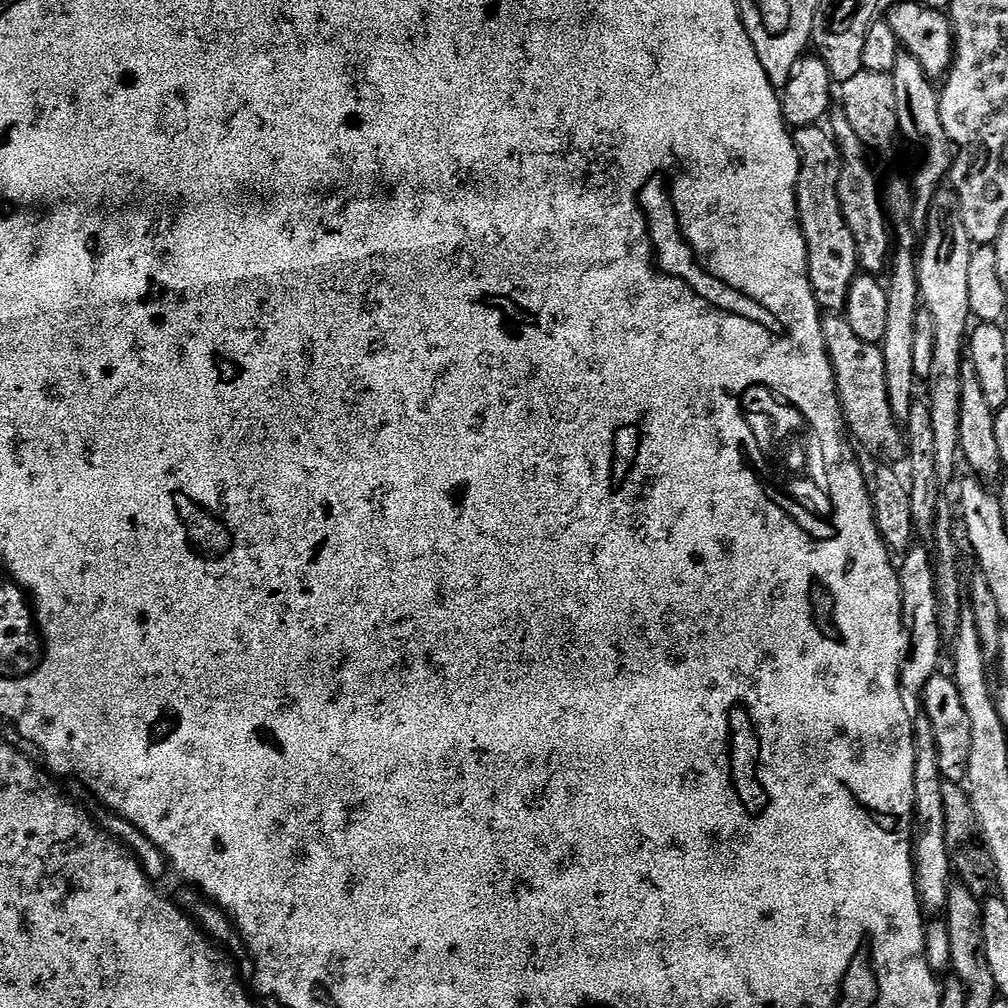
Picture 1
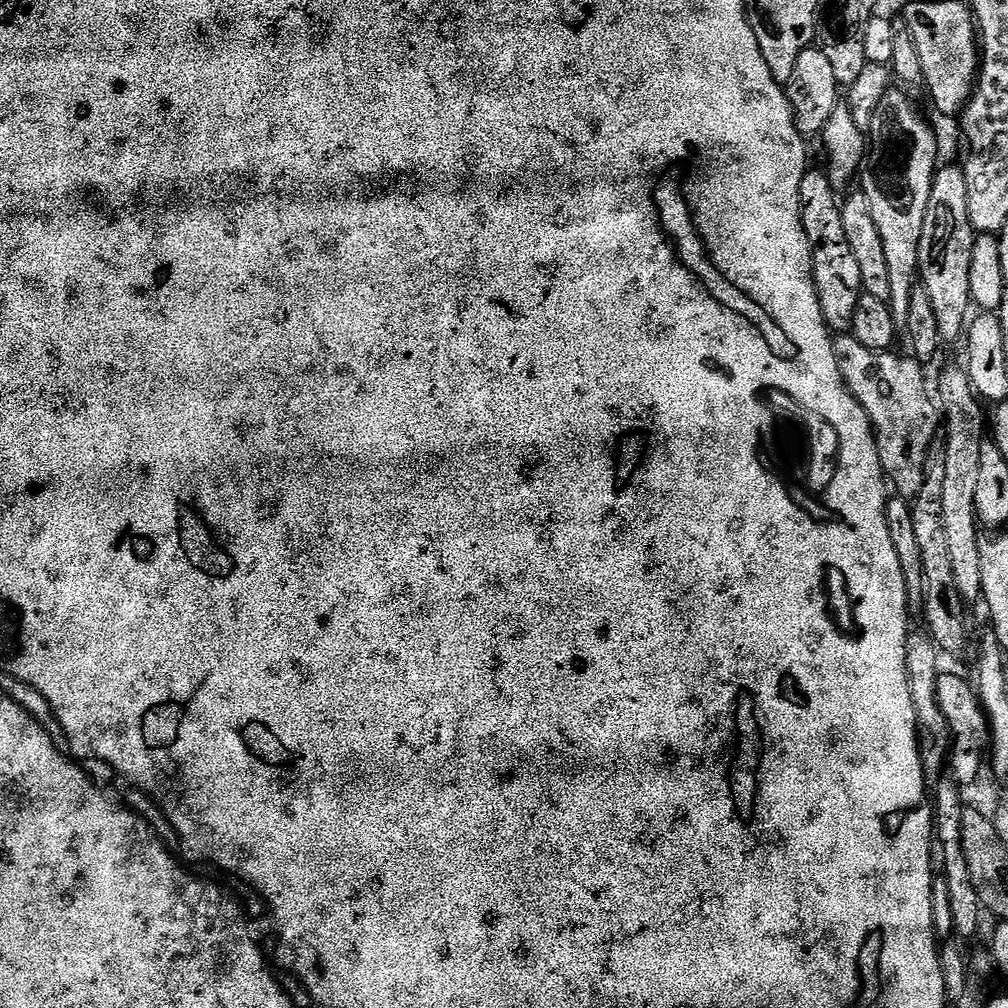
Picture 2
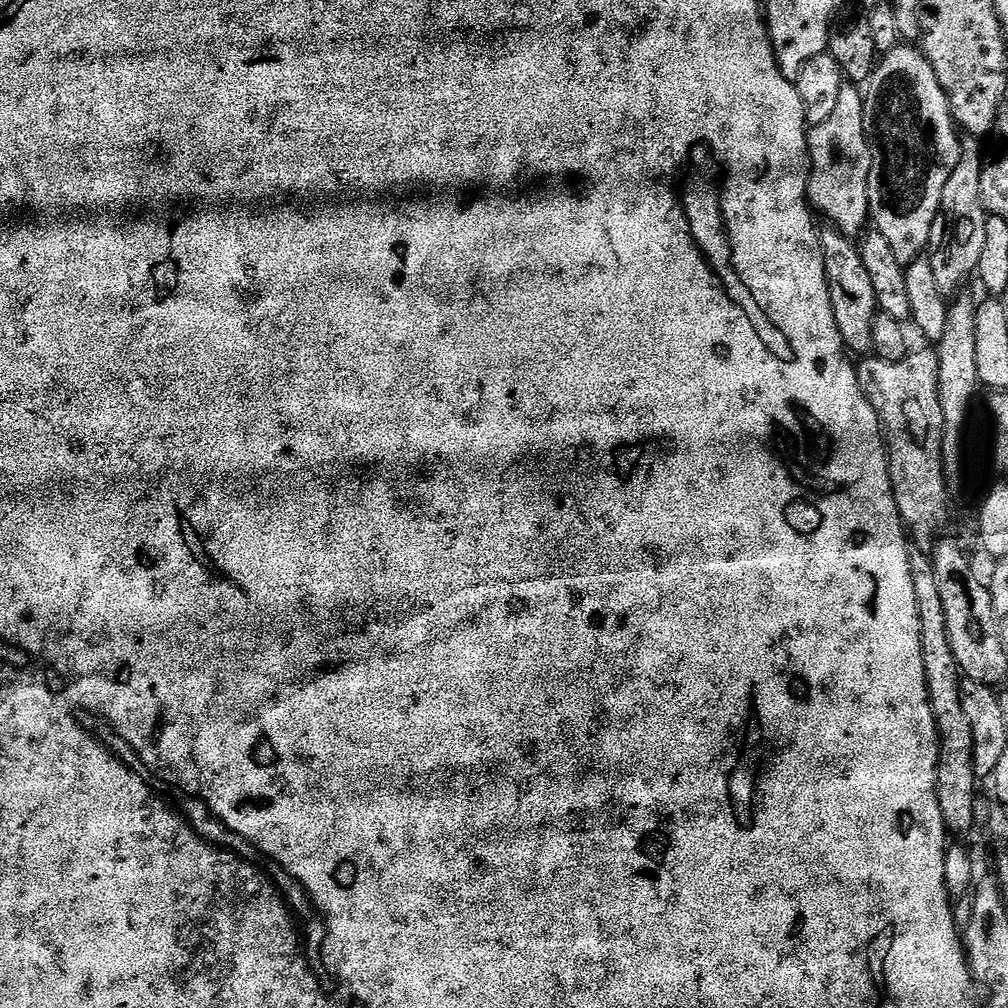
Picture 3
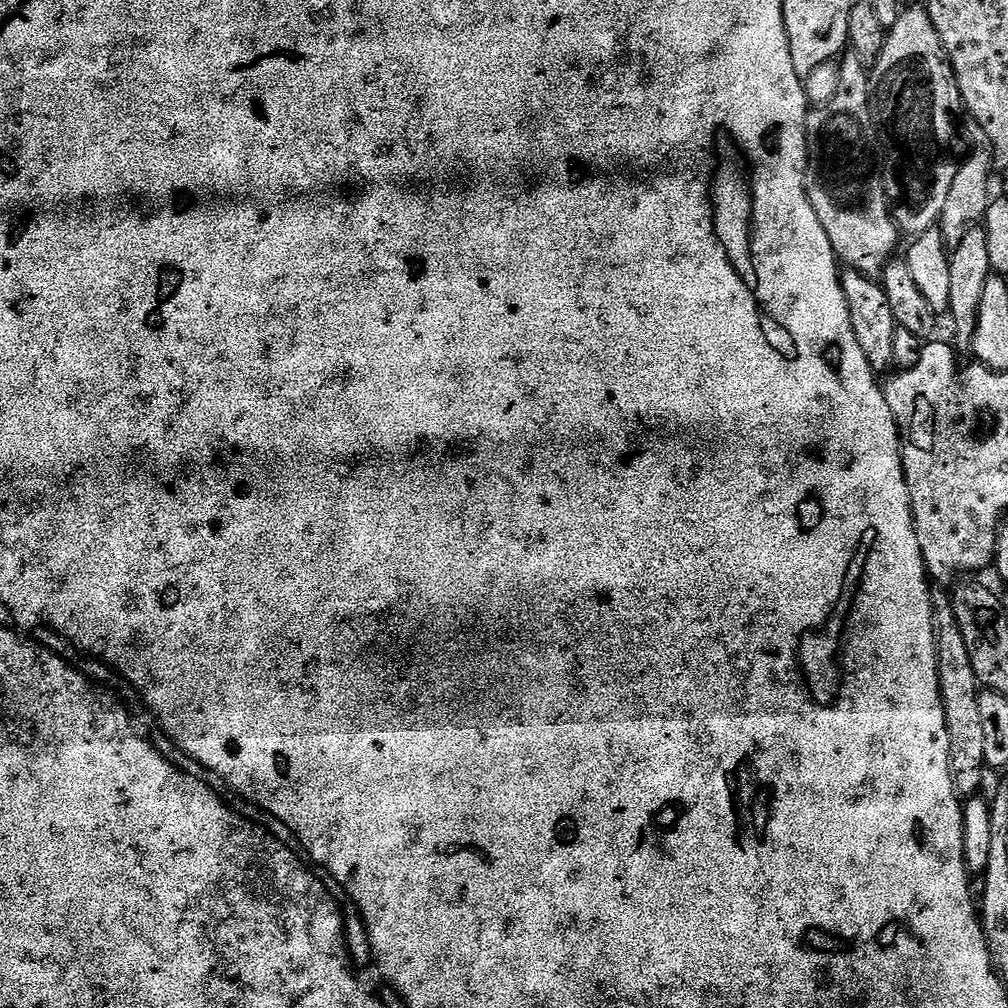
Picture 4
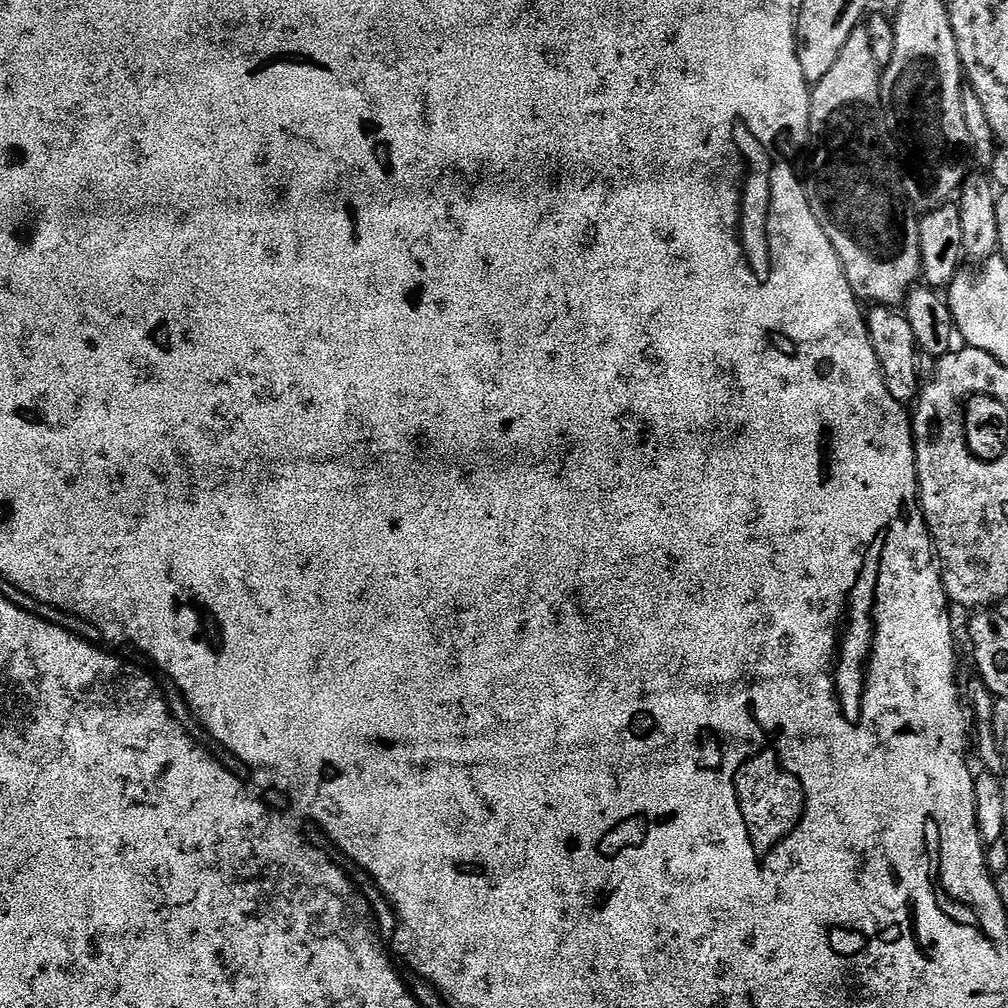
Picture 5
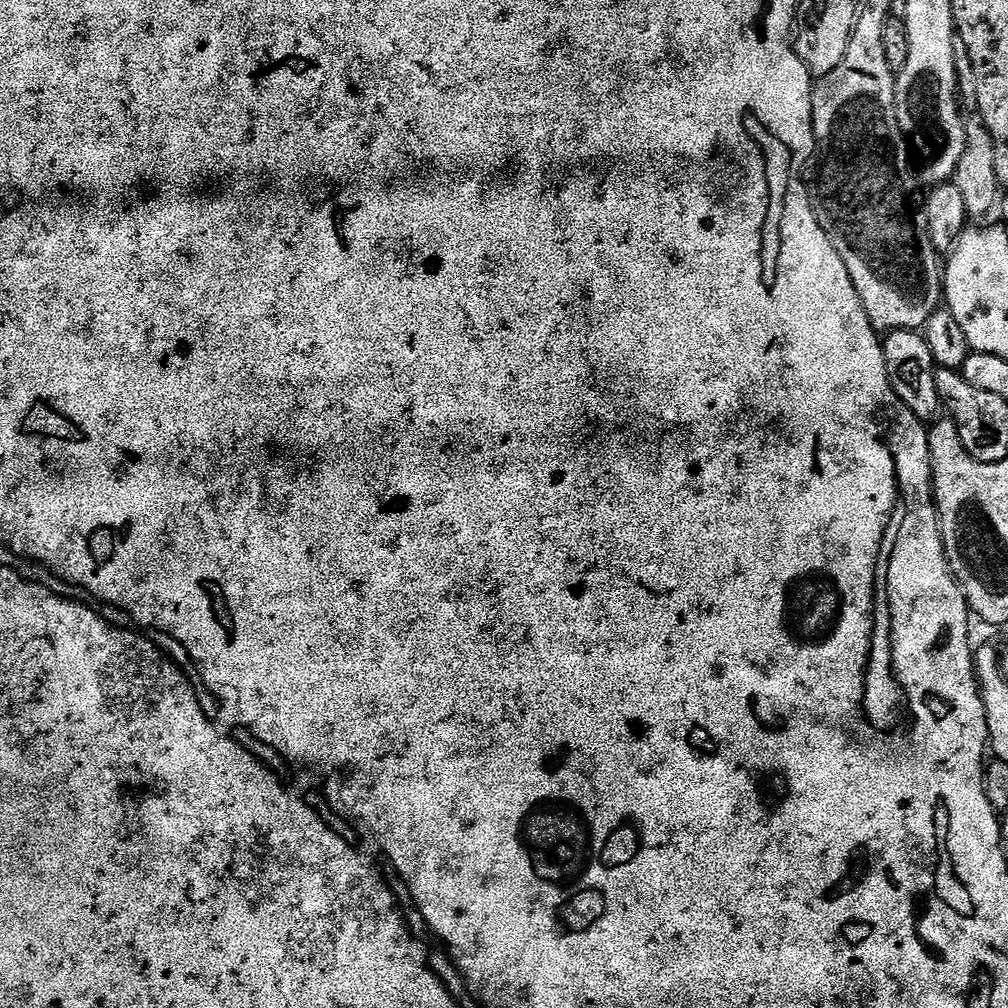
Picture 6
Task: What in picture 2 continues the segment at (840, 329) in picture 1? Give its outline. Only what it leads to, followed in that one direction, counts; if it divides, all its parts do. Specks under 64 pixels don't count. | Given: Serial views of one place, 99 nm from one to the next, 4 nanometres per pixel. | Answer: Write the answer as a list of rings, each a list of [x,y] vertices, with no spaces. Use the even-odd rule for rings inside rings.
[[[840,334],[834,340],[838,366],[842,370],[842,378],[846,386],[859,400],[866,410],[872,431],[876,433],[876,449],[884,475],[890,481],[891,487],[897,488],[899,495],[904,498],[915,498],[922,490],[924,469],[928,466],[928,458],[933,451],[932,439],[938,436],[938,408],[928,397],[928,384],[924,381],[921,361],[916,358],[903,360],[895,356],[895,351],[875,352],[859,343],[852,334]]]

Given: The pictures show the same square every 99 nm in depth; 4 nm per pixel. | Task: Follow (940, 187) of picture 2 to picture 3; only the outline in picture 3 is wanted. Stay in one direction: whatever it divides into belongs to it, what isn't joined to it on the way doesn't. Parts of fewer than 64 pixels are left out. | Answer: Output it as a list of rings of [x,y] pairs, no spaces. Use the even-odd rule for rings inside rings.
[[[968,138],[963,141],[961,157],[950,175],[942,193],[941,208],[934,218],[926,249],[926,259],[932,270],[938,290],[945,298],[952,298],[961,291],[968,279],[977,275],[982,258],[982,246],[986,246],[986,222],[989,213],[984,210],[980,197],[980,183],[984,164],[980,160],[981,141]]]

